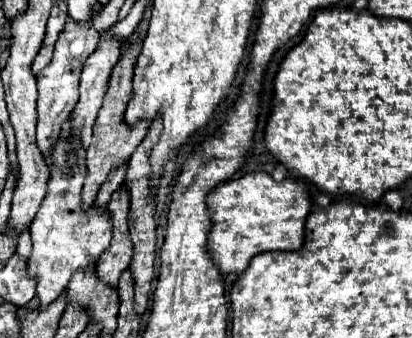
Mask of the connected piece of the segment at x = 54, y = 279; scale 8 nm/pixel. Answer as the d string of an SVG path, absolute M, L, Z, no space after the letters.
M84 158L82 164L78 164L78 172L74 172L74 178L62 176L62 172L54 172L48 180L48 192L46 198L30 226L30 238L32 238L32 254L28 258L28 276L36 280L36 296L40 300L38 310L46 308L50 302L54 302L70 278L78 270L92 268L100 254L108 250L110 246L110 218L108 212L96 210L92 206L88 212L80 208L80 190L84 180L86 168Z

